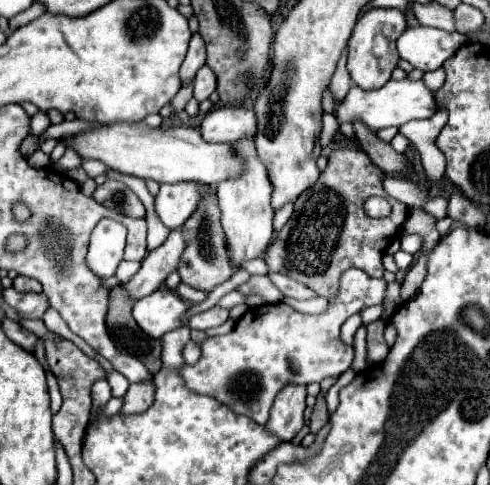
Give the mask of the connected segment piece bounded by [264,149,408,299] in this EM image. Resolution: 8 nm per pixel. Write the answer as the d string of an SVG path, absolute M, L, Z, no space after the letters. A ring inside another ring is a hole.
M336 149L336 151L332 151L326 171L322 171L316 185L312 185L308 191L304 191L304 195L300 195L300 199L296 199L294 215L288 219L284 229L276 235L270 249L266 251L264 261L268 263L270 271L286 273L294 281L314 289L318 295L322 295L326 299L336 297L340 275L346 269L356 267L356 269L366 271L370 277L380 279L384 275L384 267L382 267L384 251L390 245L390 241L398 237L398 231L402 229L402 223L408 217L408 207L404 203L400 203L392 197L388 199L388 195L384 195L384 187L382 187L384 177L386 177L386 173L380 167L376 167L364 151L356 151L356 149ZM368 197L388 199L388 203L392 205L392 213L384 219L368 217L366 211L364 211L364 201Z

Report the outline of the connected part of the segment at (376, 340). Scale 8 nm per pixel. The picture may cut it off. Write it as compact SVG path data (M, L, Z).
M374 321L370 325L366 325L368 329L368 363L380 363L386 359L390 347L384 341L384 321Z

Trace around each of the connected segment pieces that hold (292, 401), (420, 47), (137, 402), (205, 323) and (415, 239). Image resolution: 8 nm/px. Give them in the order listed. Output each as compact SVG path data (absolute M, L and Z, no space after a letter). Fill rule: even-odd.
M290 385L284 387L274 401L270 419L264 425L280 441L292 441L298 431L304 427L304 409L306 409L306 387Z
M410 27L406 29L396 45L402 59L406 59L414 69L434 71L444 65L462 45L466 37L460 33L448 33L434 27Z
M134 383L128 387L126 395L122 397L124 405L120 415L134 415L144 413L154 403L154 383Z
M212 307L212 309L208 309L208 311L202 311L202 313L198 313L198 315L194 315L192 319L190 319L190 327L192 329L210 329L210 327L218 327L218 325L222 325L224 321L228 319L228 309L224 309L224 307Z
M410 233L402 235L402 251L416 255L420 249L422 249L422 237L420 235L410 235Z

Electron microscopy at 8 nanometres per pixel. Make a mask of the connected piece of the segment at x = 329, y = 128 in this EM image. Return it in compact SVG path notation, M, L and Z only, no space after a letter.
M324 113L324 127L322 127L322 137L320 137L322 147L326 147L326 145L334 139L336 131L338 131L338 121L336 121L336 117L334 117L332 113Z

